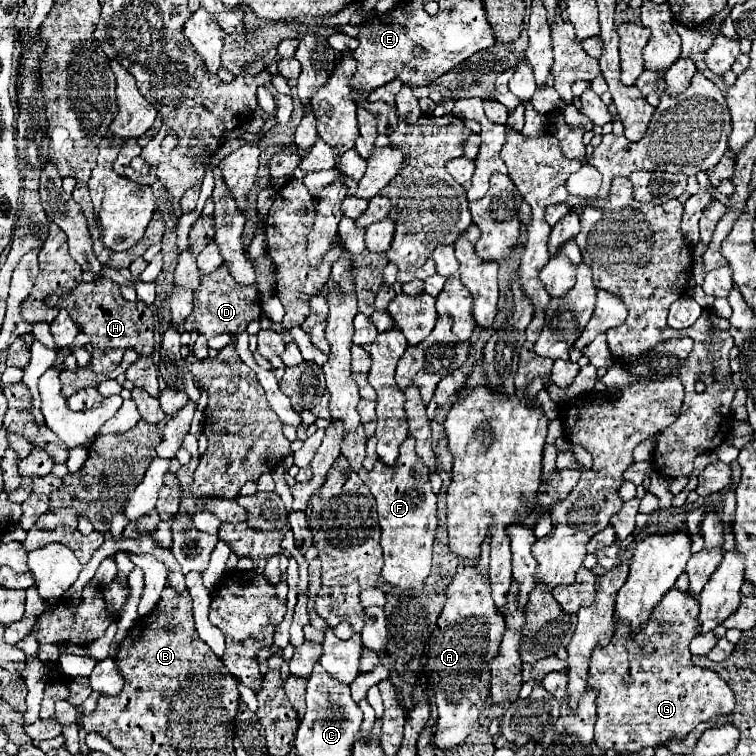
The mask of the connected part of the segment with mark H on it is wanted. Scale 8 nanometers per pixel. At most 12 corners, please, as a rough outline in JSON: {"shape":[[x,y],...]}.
{"shape":[[109,279],[53,293],[51,307],[93,345],[91,369],[111,373],[127,349],[153,353],[153,313]]}

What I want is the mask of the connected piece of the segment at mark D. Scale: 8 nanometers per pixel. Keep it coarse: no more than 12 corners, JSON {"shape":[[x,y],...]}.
{"shape":[[227,263],[201,279],[185,331],[239,335],[261,317]]}

